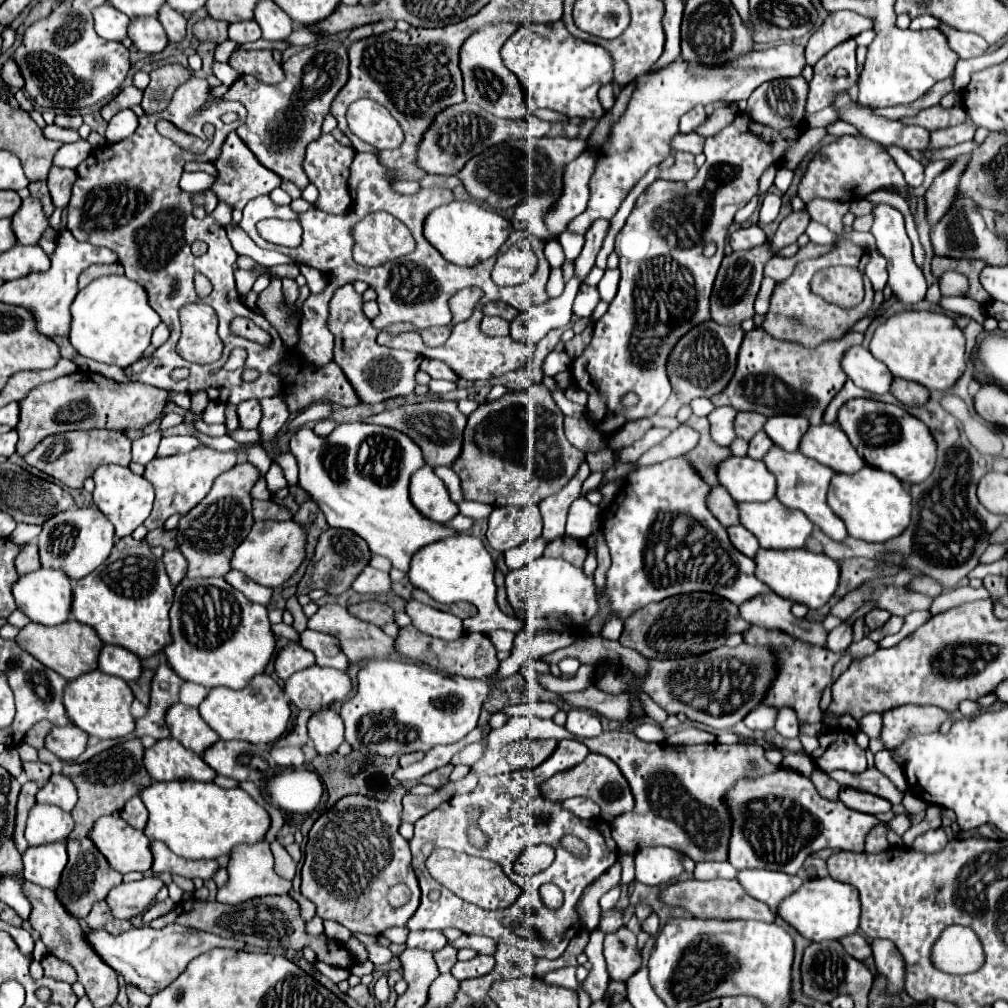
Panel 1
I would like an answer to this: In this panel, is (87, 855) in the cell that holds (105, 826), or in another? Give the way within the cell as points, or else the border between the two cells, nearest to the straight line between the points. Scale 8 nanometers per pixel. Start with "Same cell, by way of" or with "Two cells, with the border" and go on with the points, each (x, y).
Two cells, with the border (87, 836), (96, 845), (97, 850), (104, 854), (110, 867), (123, 875)

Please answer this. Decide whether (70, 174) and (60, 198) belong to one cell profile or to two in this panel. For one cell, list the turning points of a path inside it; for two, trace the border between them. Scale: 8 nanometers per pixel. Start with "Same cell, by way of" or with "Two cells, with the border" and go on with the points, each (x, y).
Same cell, by way of (65, 186)

